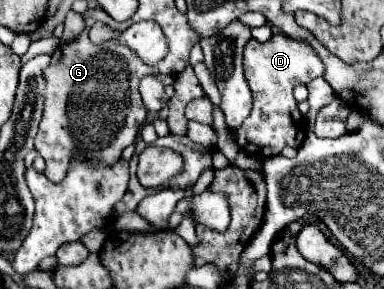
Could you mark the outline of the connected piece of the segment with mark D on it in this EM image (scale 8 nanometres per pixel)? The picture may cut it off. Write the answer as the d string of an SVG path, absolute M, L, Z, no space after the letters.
M276 34L268 42L250 40L244 48L244 76L252 91L253 106L250 116L238 130L234 130L234 140L240 150L266 160L278 156L284 146L300 148L306 138L306 122L298 110L292 90L298 84L308 84L322 74L324 64L316 56L316 52L302 40L292 40L284 34Z

